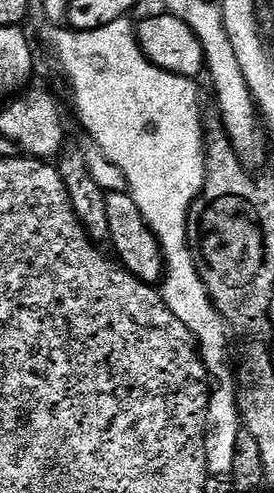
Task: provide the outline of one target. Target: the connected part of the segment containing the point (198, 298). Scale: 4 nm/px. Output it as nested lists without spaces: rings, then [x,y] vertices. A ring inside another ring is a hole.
[[[131,17],[119,18],[97,30],[77,29],[73,38],[52,38],[48,44],[56,50],[56,58],[72,85],[76,112],[81,124],[88,129],[87,137],[95,141],[102,153],[125,174],[127,193],[131,194],[134,204],[138,204],[146,224],[160,242],[166,271],[162,279],[164,302],[170,312],[174,312],[174,316],[178,316],[178,320],[186,324],[195,338],[211,381],[220,382],[220,402],[211,403],[206,435],[208,473],[214,476],[229,469],[233,446],[242,431],[242,419],[238,394],[234,389],[234,358],[232,362],[232,350],[228,347],[230,331],[202,284],[192,259],[192,249],[188,246],[188,214],[204,187],[206,129],[204,130],[204,114],[200,111],[200,90],[193,79],[166,72],[147,58],[136,40],[137,27],[132,21]]]

